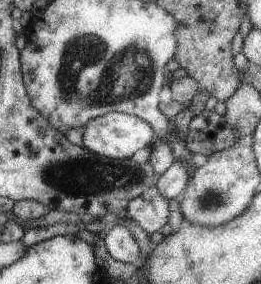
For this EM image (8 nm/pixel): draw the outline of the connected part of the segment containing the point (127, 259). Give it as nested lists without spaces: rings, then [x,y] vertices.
[[[113,225],[108,229],[104,239],[107,253],[121,263],[134,263],[140,255],[140,247],[125,226]]]

